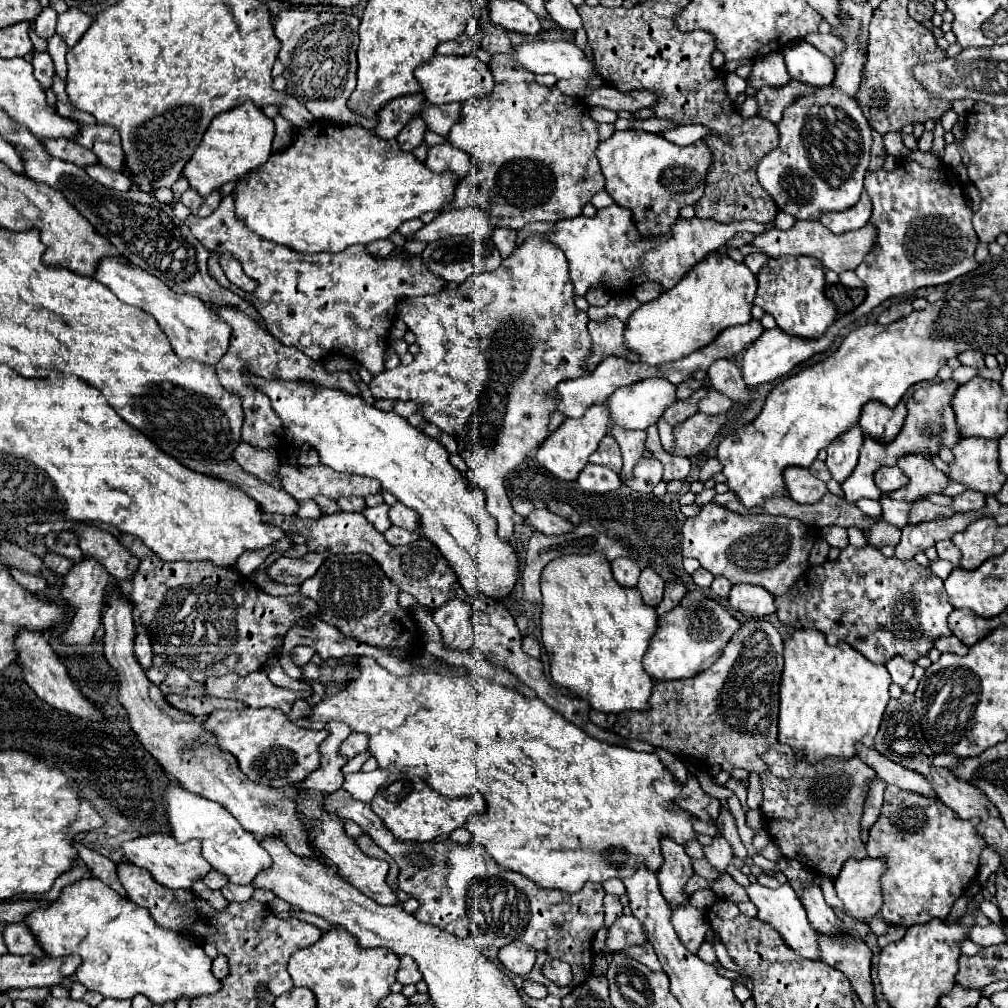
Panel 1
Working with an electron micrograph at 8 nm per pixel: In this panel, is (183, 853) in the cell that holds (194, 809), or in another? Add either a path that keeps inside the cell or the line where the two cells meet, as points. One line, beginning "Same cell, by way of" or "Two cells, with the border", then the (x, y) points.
Two cells, with the border (170, 834), (182, 843), (192, 839), (200, 840), (201, 854), (211, 864), (212, 869)

